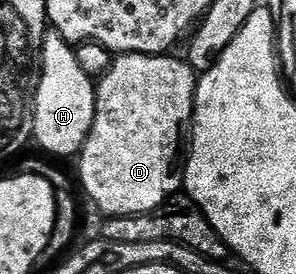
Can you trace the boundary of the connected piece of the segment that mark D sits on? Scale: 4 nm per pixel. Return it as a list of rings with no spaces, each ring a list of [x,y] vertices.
[[[136,52],[119,54],[114,57],[111,69],[97,80],[95,89],[95,117],[93,126],[89,130],[87,140],[83,144],[83,151],[78,153],[79,160],[79,180],[83,183],[83,188],[87,191],[87,200],[99,207],[104,217],[132,216],[133,214],[145,214],[153,212],[157,206],[161,206],[171,196],[176,195],[185,184],[185,168],[181,163],[181,153],[185,148],[185,130],[190,129],[191,121],[195,115],[195,85],[197,83],[197,73],[186,59],[174,60],[174,55],[164,54],[162,56],[142,56]]]

